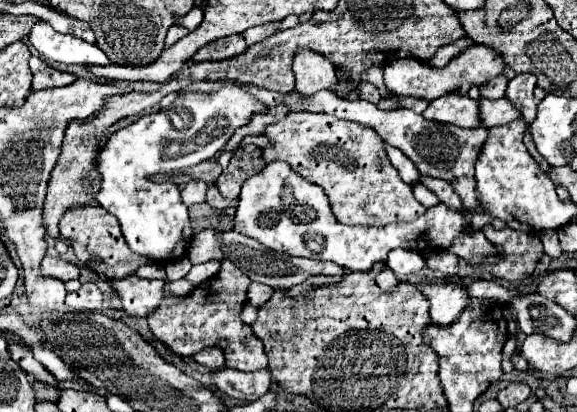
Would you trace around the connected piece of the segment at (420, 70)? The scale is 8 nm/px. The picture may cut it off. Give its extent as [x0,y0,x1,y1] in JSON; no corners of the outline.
[383,44,507,100]

